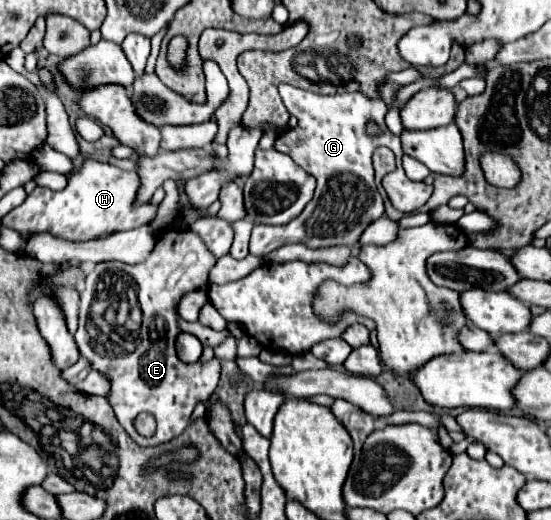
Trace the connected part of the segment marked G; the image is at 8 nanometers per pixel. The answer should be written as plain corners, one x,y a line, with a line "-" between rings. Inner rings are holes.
289,84
279,86
279,94
283,98
285,108
289,114
293,114
299,124
293,130
285,130
277,136
273,148
279,152
291,156
303,170
313,174
317,178
317,192
313,200
305,206
305,210
283,226
265,226
255,224
249,252
253,256
265,258
263,254
269,254
285,244
305,244
309,248
325,248
325,246
337,246
357,244
361,232
379,216
383,216
383,198
377,192
375,180
373,180
373,166
371,166
371,154
377,146
387,146
393,151
396,158
396,168
391,174
383,178
383,188
393,202
393,206
405,214
415,212
421,208
433,194
433,186
423,181
409,180
402,168
401,140
385,126
385,112
387,106
383,100
369,100
361,92
357,94
337,94
337,96
321,96
313,92
299,90
-
367,120
375,120
383,134
377,138
369,138
365,134

